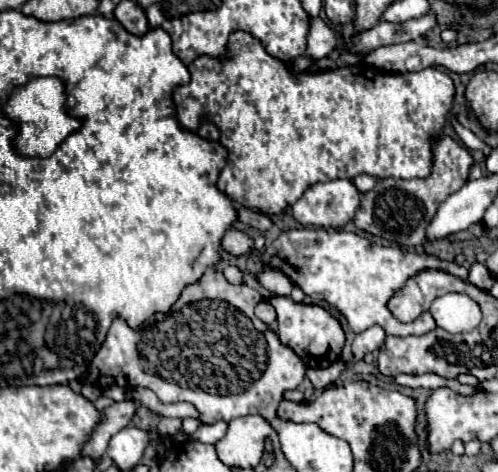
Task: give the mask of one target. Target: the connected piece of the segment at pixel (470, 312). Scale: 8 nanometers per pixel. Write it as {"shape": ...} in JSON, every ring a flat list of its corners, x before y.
{"shape":[[445,294,431,304,429,312,447,332,469,332,481,322,479,306,467,294]]}

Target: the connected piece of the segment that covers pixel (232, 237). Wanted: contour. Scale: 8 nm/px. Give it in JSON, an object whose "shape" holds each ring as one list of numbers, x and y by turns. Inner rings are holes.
{"shape":[[229,230,223,238,223,250,229,250,229,252,235,252,235,254,241,254,241,252,247,252,253,248,253,240,241,232,241,230]]}

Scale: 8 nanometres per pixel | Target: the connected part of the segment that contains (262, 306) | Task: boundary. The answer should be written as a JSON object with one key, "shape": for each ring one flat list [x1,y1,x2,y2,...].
{"shape":[[261,300,261,302,257,304,255,314,257,314,257,318,263,320,267,326,275,326,275,310,273,310,273,306,271,306,269,302]]}

